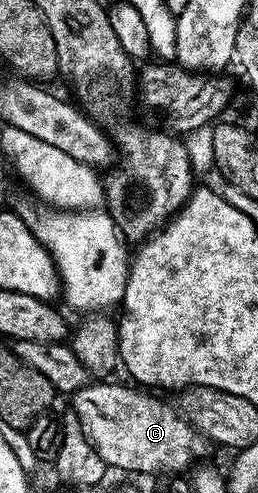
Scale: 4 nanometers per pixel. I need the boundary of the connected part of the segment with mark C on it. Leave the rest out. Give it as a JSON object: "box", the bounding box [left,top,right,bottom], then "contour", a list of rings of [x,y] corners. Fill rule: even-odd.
{"box":[71,380,206,474],"contour":[[[96,380],[86,388],[82,388],[77,394],[71,395],[71,409],[80,418],[88,441],[93,449],[100,454],[108,468],[117,466],[120,470],[133,470],[136,474],[152,474],[155,470],[176,470],[172,472],[184,472],[193,465],[195,458],[204,454],[206,438],[175,405],[167,406],[160,398],[152,394],[143,394],[143,389],[135,385],[119,386],[115,380]]]}

